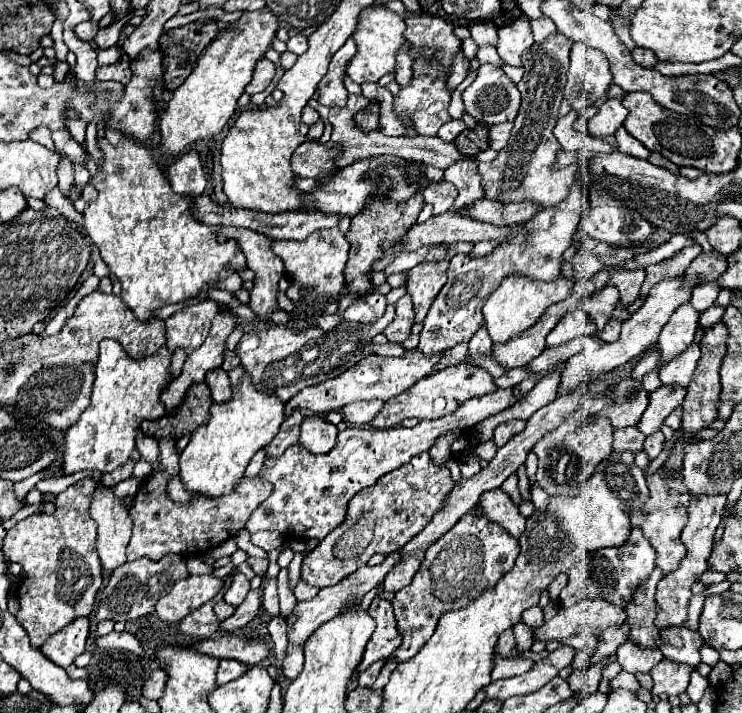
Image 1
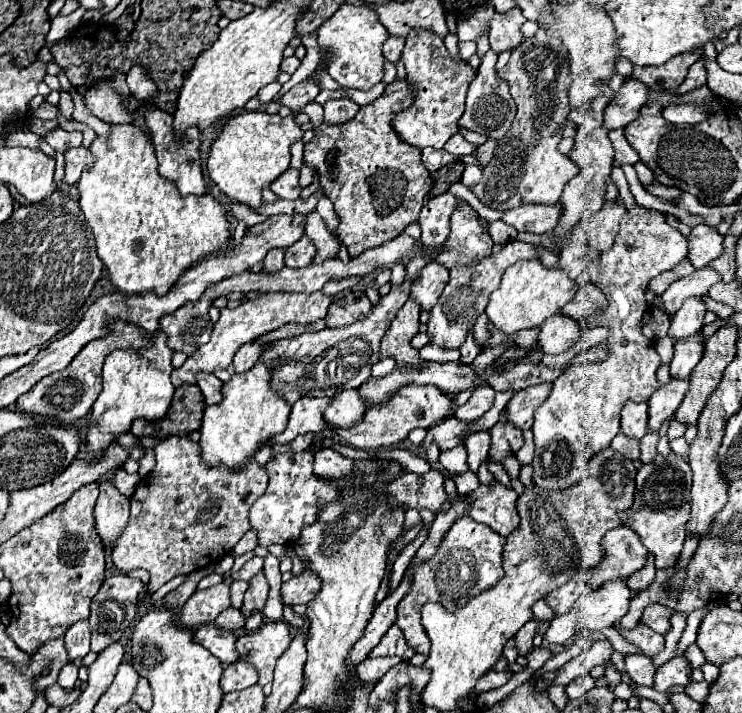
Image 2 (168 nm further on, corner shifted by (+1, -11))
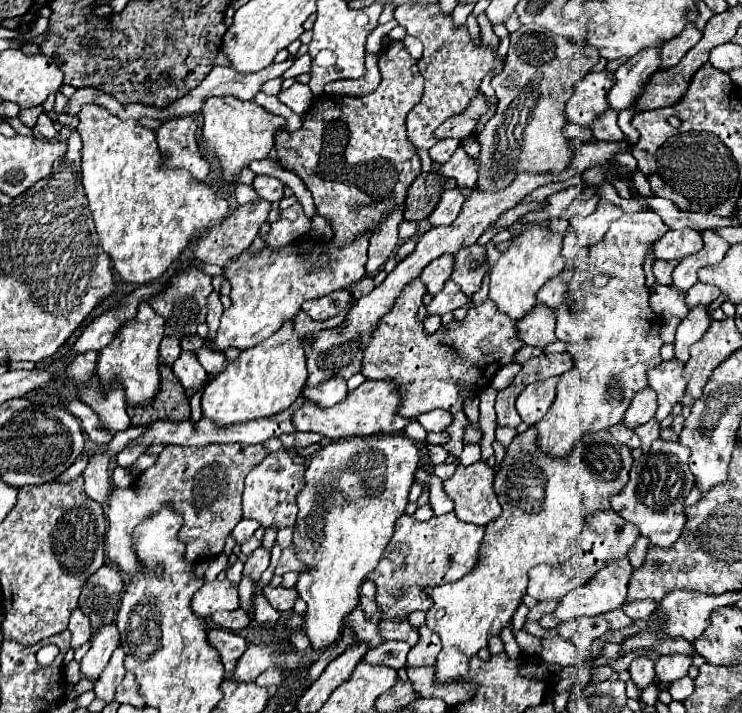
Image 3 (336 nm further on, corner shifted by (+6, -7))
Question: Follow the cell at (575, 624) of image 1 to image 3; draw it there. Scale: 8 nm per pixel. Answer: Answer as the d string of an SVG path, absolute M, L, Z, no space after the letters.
M628 556L616 558L616 560L608 560L606 566L602 570L598 570L592 580L588 580L580 588L570 590L560 600L554 616L558 618L558 622L566 622L566 620L574 620L578 616L598 616L598 614L604 614L604 612L620 608L624 604L624 600L626 600L626 584L628 584L630 576L632 576L632 566L630 566Z

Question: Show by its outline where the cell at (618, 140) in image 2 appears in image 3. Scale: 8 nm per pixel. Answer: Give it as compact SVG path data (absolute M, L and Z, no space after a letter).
M608 108L606 112L602 112L598 116L598 120L592 122L592 130L594 130L594 138L596 140L606 140L606 142L618 142L624 138L622 130L616 124L618 120L618 110Z

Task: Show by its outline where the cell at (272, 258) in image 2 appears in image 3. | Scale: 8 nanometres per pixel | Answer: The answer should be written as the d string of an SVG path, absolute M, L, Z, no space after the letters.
M294 204L280 212L278 220L272 224L272 230L268 234L268 246L280 248L286 246L310 232L310 218L304 214L300 204Z

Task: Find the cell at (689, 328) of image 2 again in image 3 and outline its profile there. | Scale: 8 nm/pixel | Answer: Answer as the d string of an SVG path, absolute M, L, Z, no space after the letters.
M696 282L688 292L686 292L686 304L692 306L710 306L718 296L720 296L720 288L712 286L712 284L702 284Z

